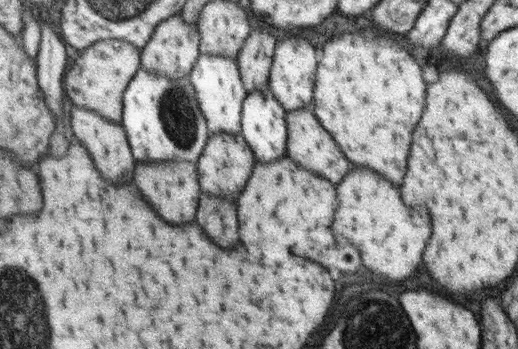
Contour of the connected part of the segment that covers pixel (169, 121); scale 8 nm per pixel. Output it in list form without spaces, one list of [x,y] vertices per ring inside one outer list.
[[[143,67],[140,69],[137,77],[129,84],[128,91],[125,94],[123,123],[128,129],[133,149],[137,149],[137,161],[189,160],[199,163],[203,152],[208,147],[211,133],[208,117],[202,110],[197,94],[197,88],[191,75],[179,79],[159,72],[150,72]]]

